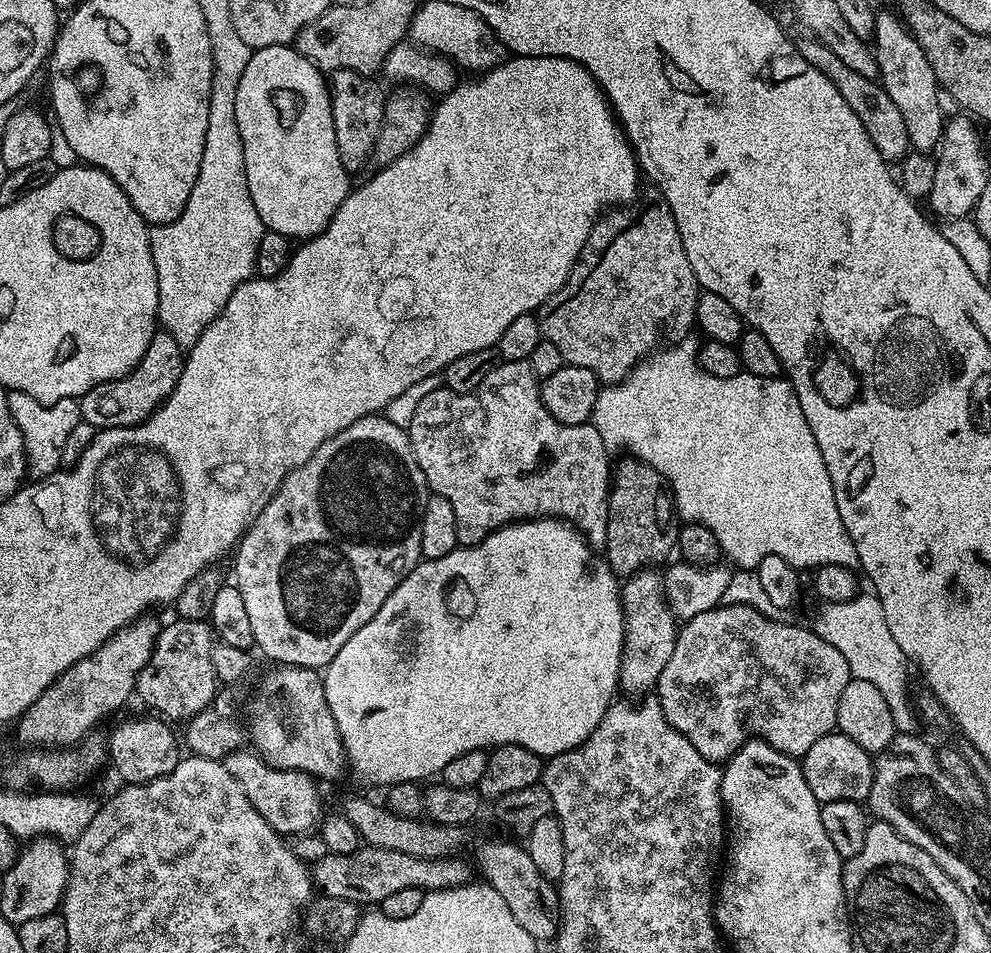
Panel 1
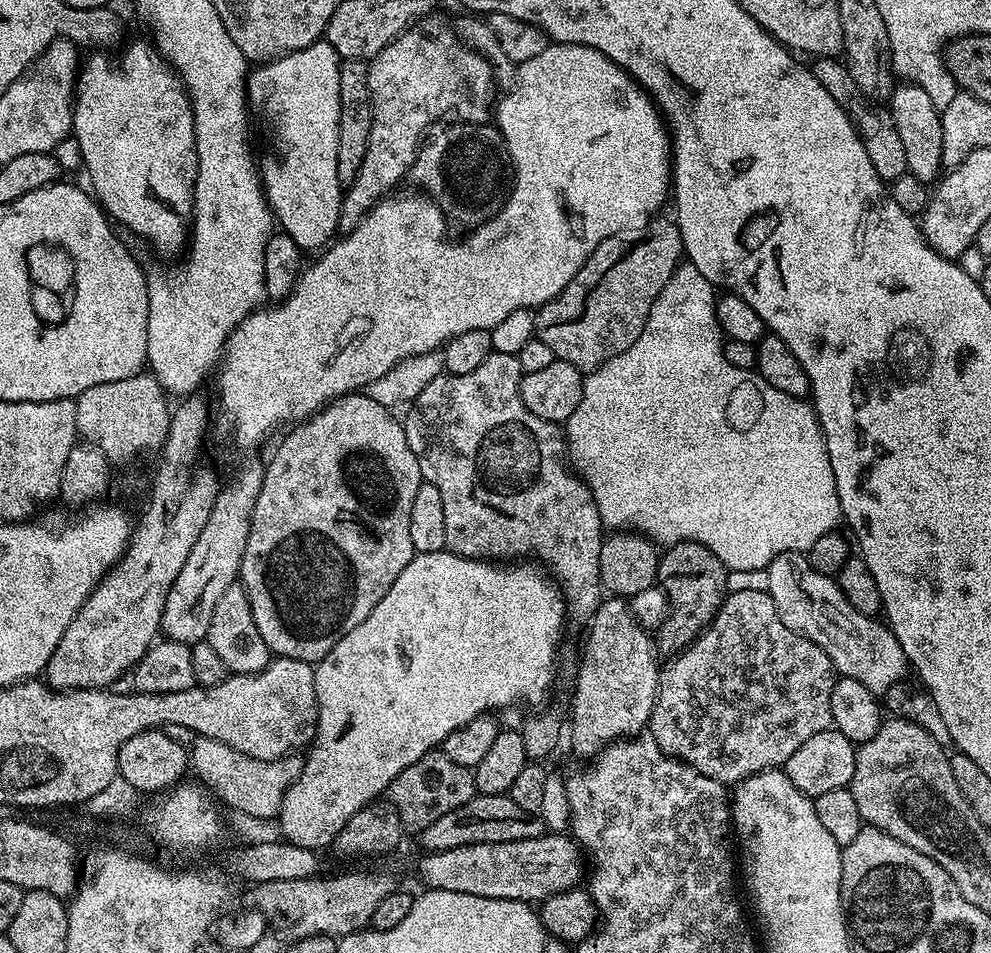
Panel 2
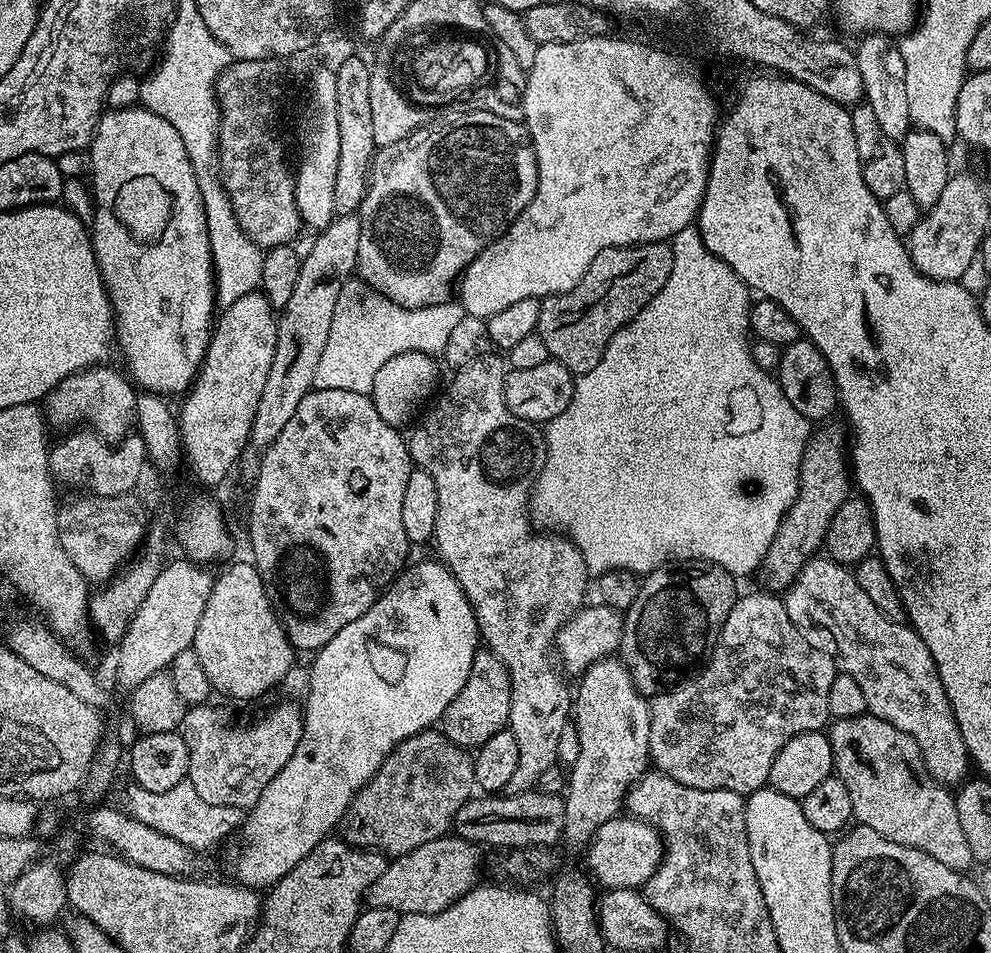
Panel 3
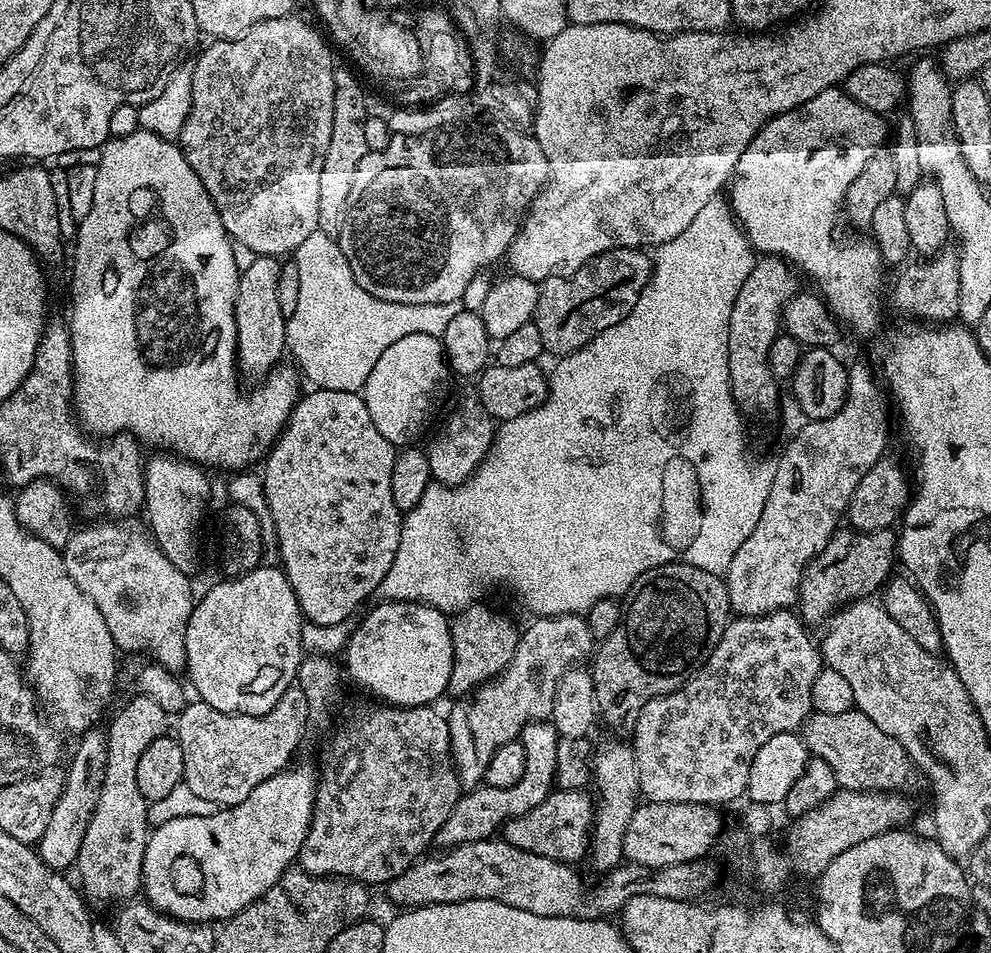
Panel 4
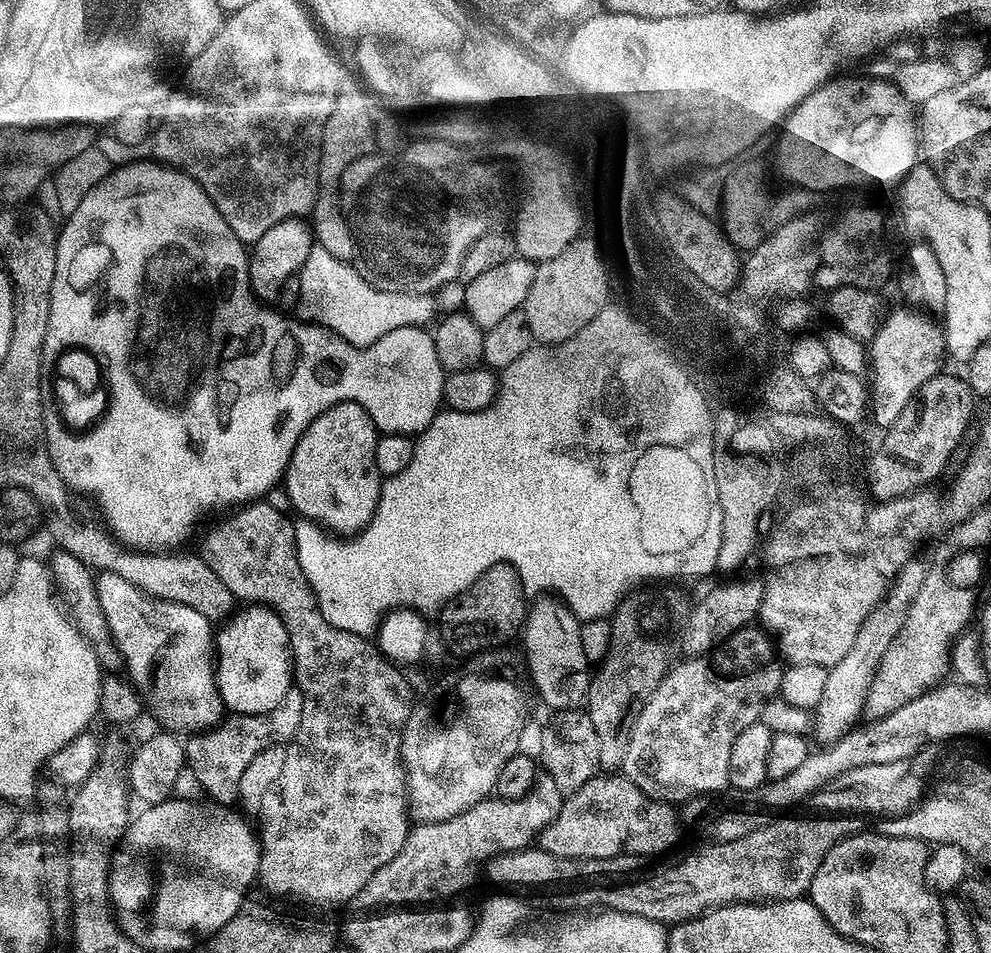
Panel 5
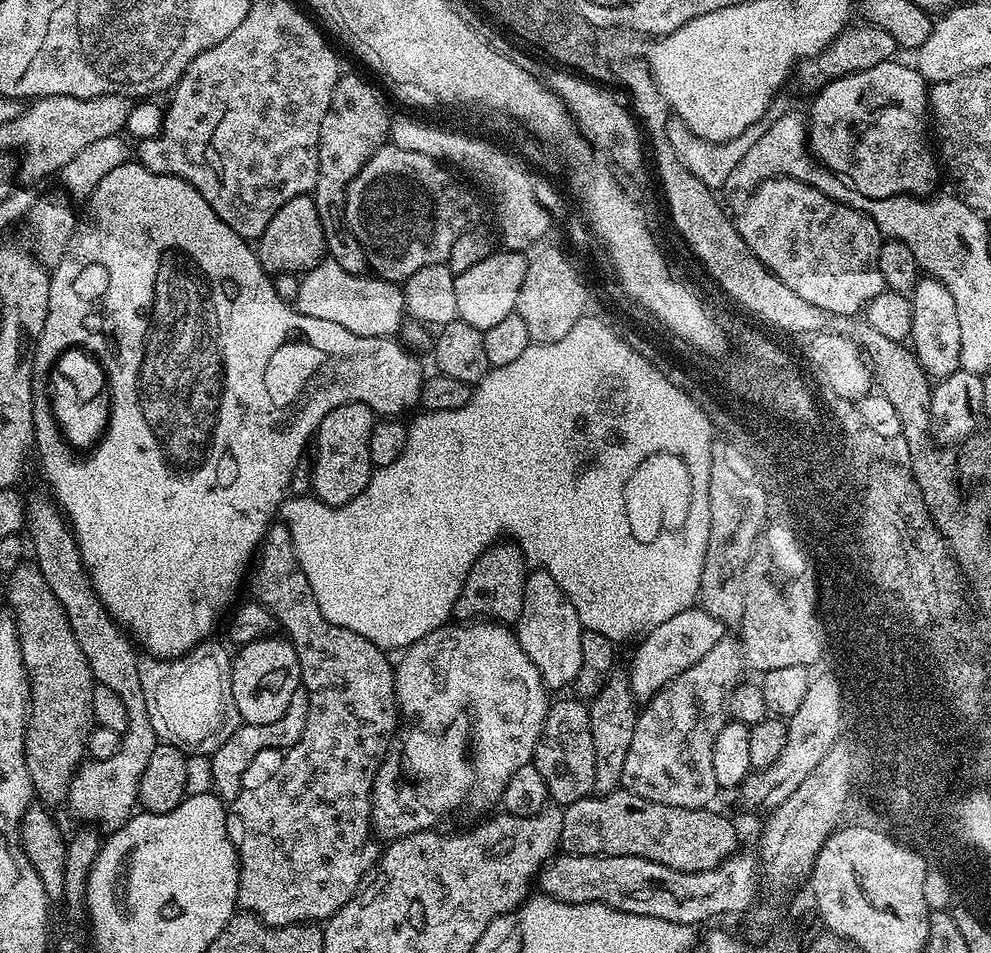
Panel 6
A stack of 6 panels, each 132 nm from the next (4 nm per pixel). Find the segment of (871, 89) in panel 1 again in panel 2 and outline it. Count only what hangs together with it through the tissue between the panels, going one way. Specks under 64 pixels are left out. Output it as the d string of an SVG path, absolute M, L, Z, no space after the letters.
M822 56L813 59L810 67L814 78L818 78L818 82L822 82L822 86L826 86L830 98L834 98L834 102L838 102L838 106L842 106L842 110L850 118L850 122L860 135L862 146L866 146L866 155L870 157L874 170L878 170L881 180L891 182L909 175L906 150L902 146L902 138L894 126L891 111L859 89L858 83L850 76L850 70L843 59L835 56Z

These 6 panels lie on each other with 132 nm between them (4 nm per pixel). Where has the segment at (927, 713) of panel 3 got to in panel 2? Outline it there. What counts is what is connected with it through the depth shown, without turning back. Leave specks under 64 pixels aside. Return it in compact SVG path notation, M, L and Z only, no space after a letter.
M783 552L768 563L770 584L766 591L774 598L778 614L790 630L814 642L830 658L840 676L849 676L880 698L904 679L910 665L898 638L887 623L864 616L846 602L839 583L833 577L814 570L802 552Z

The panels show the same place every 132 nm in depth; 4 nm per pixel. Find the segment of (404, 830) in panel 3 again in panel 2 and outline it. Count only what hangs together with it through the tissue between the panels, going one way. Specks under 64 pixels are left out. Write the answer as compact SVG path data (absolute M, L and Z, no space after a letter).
M443 750L428 752L414 766L406 766L394 782L390 782L386 793L387 803L400 815L400 823L405 829L419 830L430 826L430 822L438 822L442 814L450 814L450 810L458 810L458 806L466 806L478 795L476 778L471 768L458 766L450 762Z

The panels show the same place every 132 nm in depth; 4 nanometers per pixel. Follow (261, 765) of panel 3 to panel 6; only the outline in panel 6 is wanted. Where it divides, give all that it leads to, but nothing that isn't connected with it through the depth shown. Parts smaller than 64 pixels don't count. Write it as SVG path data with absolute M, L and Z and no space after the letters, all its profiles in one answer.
M302 686L294 690L294 698L290 698L290 706L286 706L286 714L282 714L282 718L278 718L278 722L266 722L265 724L245 724L241 723L238 730L234 730L234 734L230 734L230 738L226 738L226 742L222 742L222 746L218 746L218 750L211 753L212 761L212 788L215 795L219 796L225 802L231 802L237 796L242 787L240 779L244 776L244 771L251 766L256 760L259 752L264 752L267 748L280 748L279 750L287 750L299 742L302 738L302 730L306 730L306 714L308 713L308 692Z

